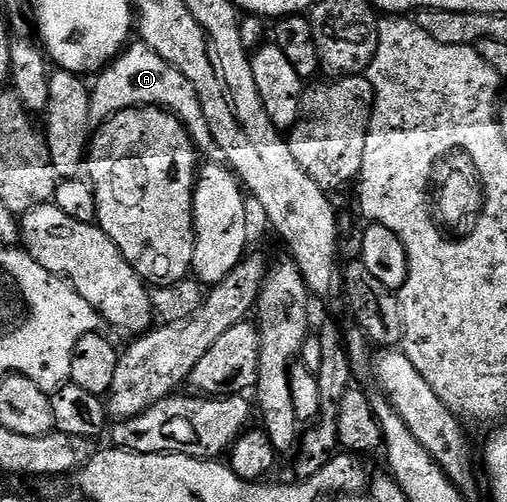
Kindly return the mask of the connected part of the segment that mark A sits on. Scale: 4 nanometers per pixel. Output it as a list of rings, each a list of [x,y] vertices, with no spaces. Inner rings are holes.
[[[140,43],[131,44],[124,49],[105,69],[99,72],[93,82],[89,103],[89,121],[91,128],[105,124],[112,113],[130,108],[143,108],[155,105],[176,114],[182,125],[188,130],[199,154],[211,164],[223,164],[225,157],[212,135],[203,105],[196,95],[195,85],[176,67],[172,67],[160,55],[145,49]],[[135,44],[135,45],[134,45]],[[134,45],[134,46],[133,46]]]

